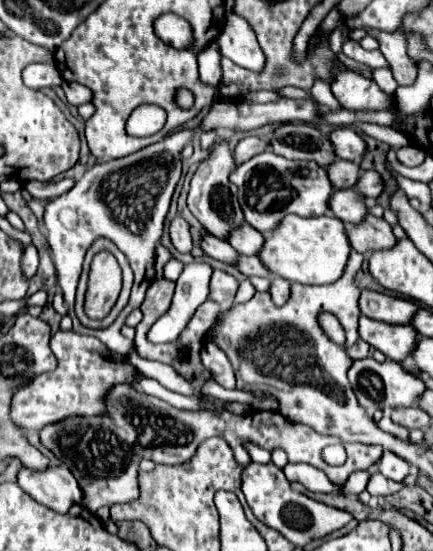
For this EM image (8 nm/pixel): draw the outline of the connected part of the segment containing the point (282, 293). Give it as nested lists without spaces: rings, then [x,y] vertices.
[[[277,276],[273,282],[271,282],[271,296],[273,296],[273,302],[277,304],[277,306],[283,306],[287,300],[289,300],[289,296],[291,296],[291,282],[289,280],[283,280],[281,276]]]

